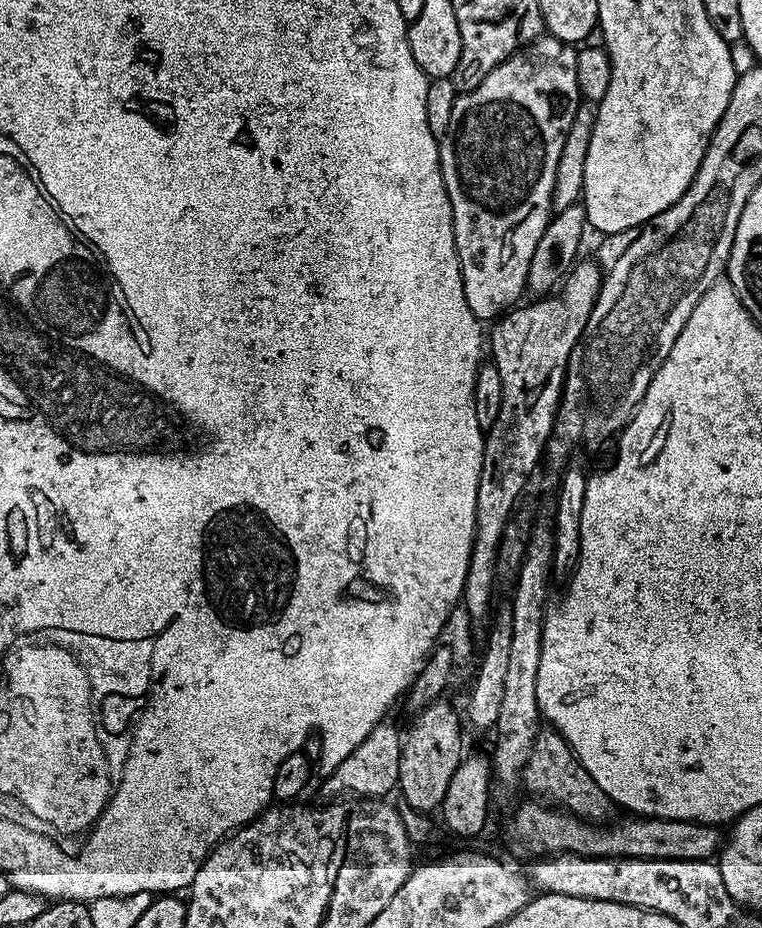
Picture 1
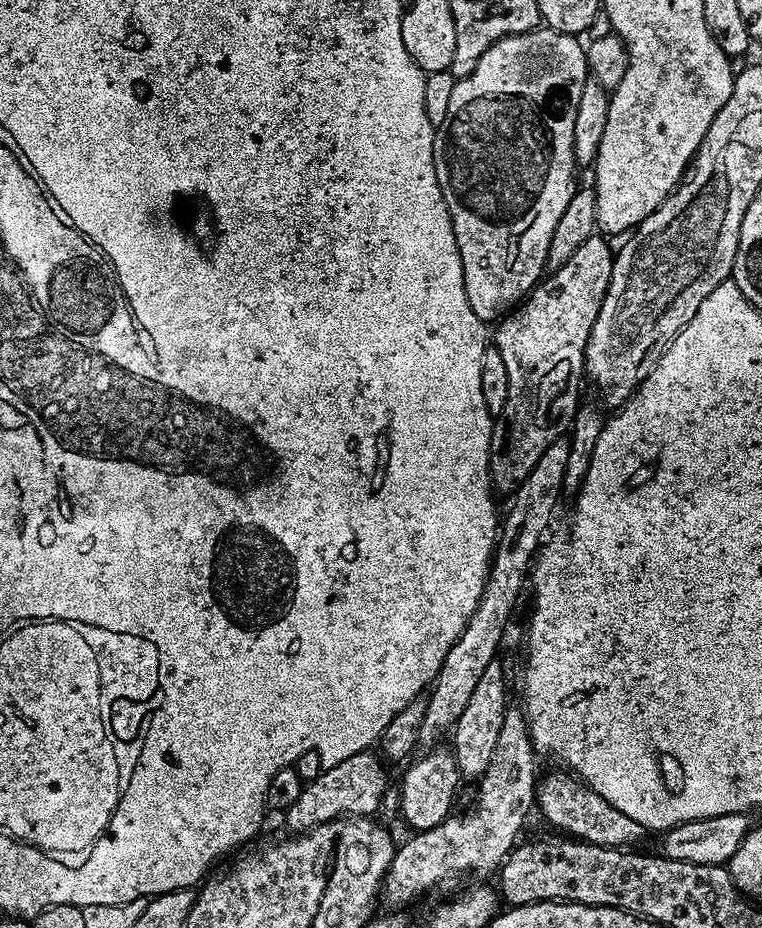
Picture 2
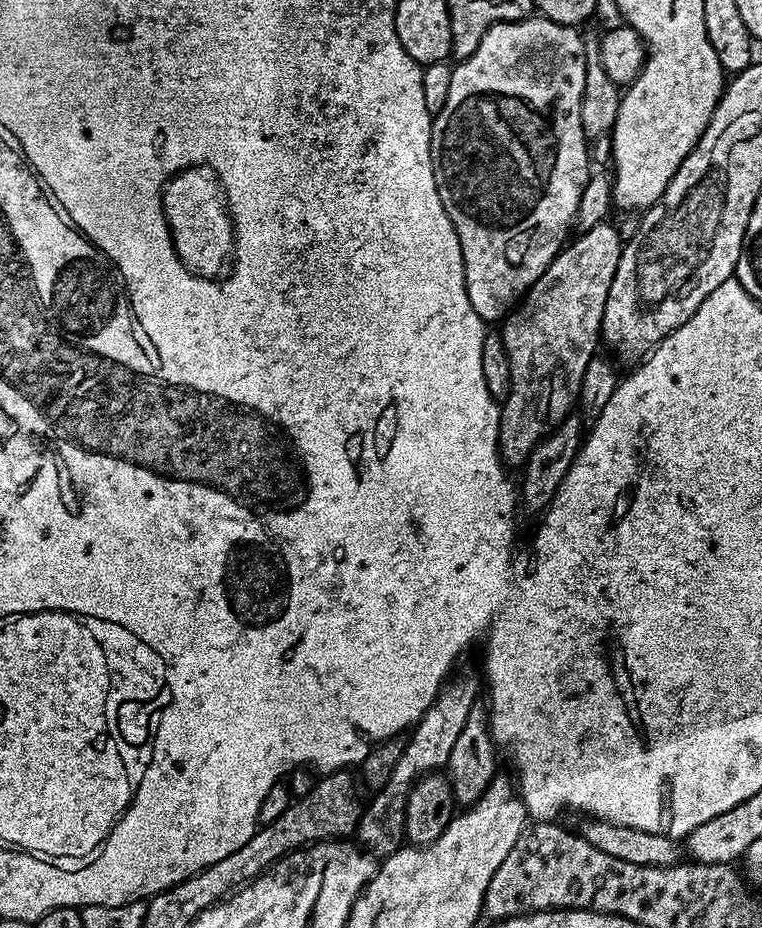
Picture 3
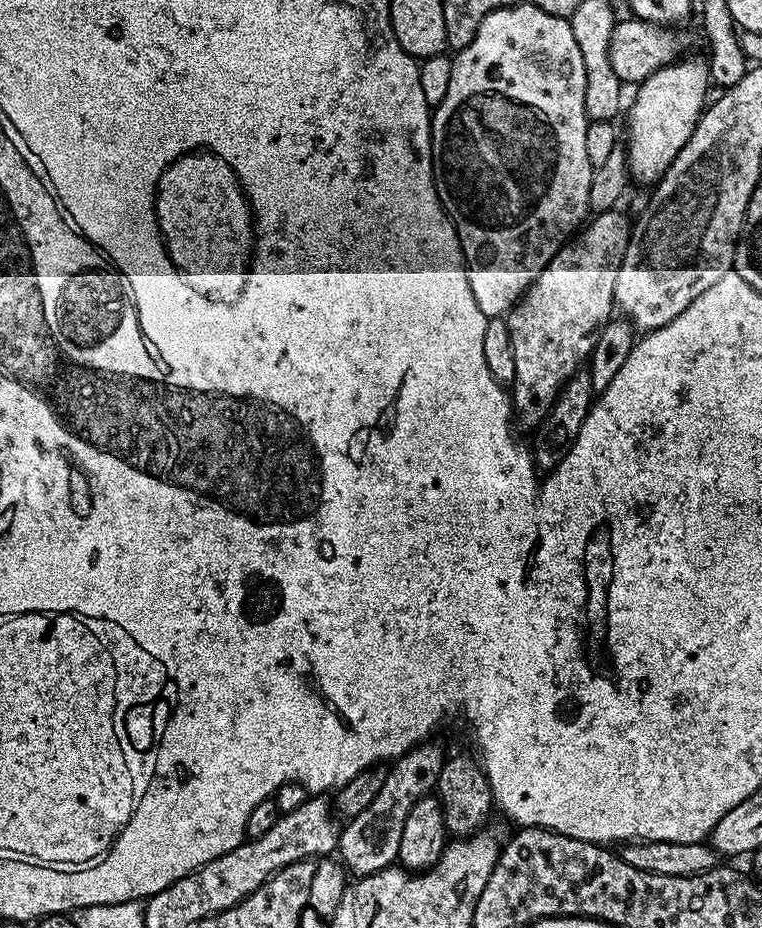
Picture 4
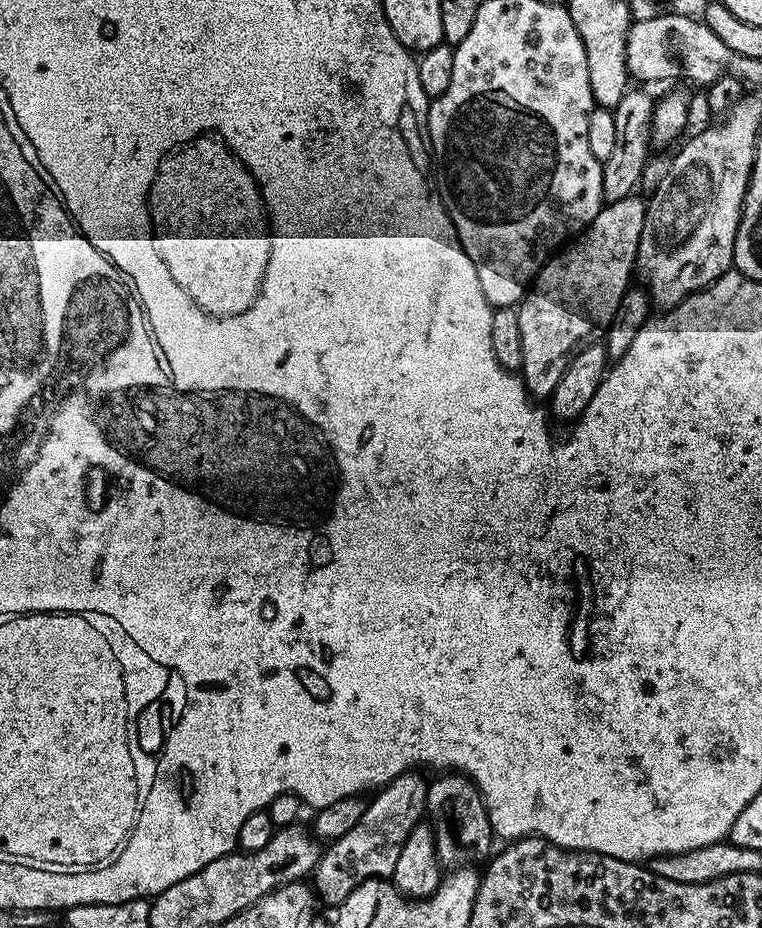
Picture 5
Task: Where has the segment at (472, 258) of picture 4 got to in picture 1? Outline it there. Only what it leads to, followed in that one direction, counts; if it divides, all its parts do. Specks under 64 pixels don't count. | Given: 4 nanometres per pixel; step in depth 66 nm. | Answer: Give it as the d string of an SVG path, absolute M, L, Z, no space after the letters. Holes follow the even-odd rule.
M547 34L528 44L511 58L504 60L482 82L469 92L459 93L454 102L454 114L450 114L450 126L445 136L439 137L440 169L442 182L446 186L446 194L450 198L450 210L454 222L454 238L456 253L460 259L460 273L464 279L466 306L481 322L492 322L505 315L517 303L520 295L525 295L528 283L526 274L530 274L530 260L534 258L534 250L538 250L538 238L546 230L552 211L552 191L554 190L554 174L558 174L558 158L562 158L562 142L566 142L566 134L570 134L570 126L574 122L574 114L580 109L582 97L578 86L577 49L571 44L564 44L558 38Z

